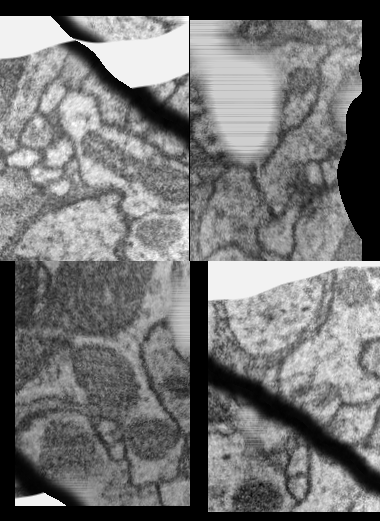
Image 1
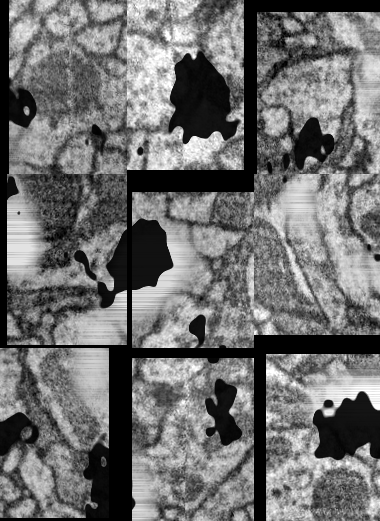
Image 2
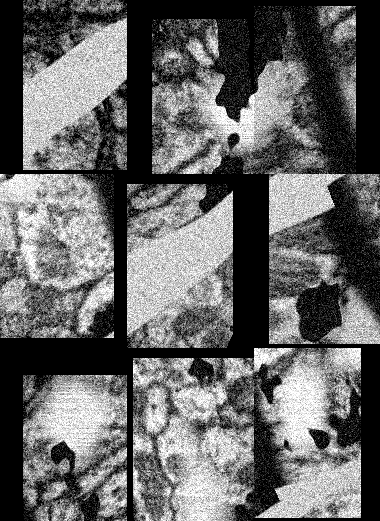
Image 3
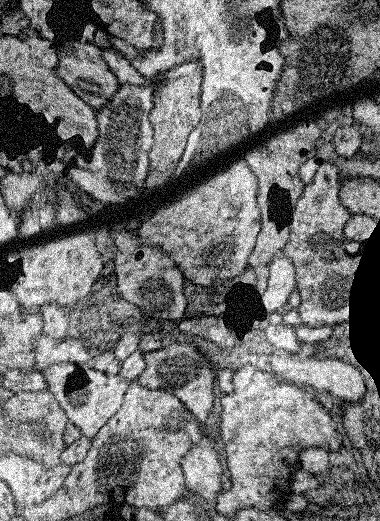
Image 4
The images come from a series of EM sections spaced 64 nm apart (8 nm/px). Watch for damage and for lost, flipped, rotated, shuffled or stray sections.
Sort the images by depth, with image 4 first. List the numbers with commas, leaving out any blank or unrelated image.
4, 3, 2, 1

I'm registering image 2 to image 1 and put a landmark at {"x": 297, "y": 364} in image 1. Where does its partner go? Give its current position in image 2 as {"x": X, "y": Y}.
{"x": 163, "y": 145}

